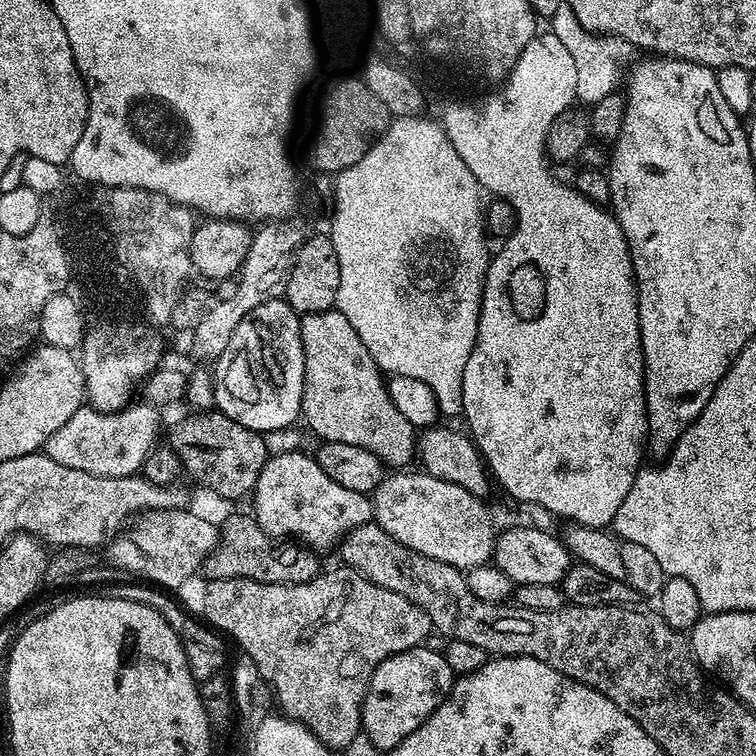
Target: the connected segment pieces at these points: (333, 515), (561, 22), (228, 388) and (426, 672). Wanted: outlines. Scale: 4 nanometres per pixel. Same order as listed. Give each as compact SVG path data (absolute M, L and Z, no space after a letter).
M304 450L269 456L258 474L250 501L256 507L254 519L273 538L293 536L293 541L313 550L335 549L348 532L373 519L372 502L365 493L346 490Z
M563 2L557 8L557 12L550 17L550 31L556 35L558 42L566 46L570 58L574 58L574 67L578 73L578 86L576 87L576 100L590 106L606 94L617 91L616 78L620 74L620 67L634 55L634 49L630 42L626 42L621 36L606 36L586 30L578 18L574 18L574 10L570 10L567 2Z
M276 299L265 300L238 322L230 346L214 362L215 407L261 434L297 423L304 389L300 316L283 299Z
M428 647L411 648L405 652L388 656L374 670L364 695L364 705L360 707L363 735L368 737L368 741L374 747L387 750L398 746L398 742L402 742L402 738L414 734L414 730L418 730L422 726L422 722L426 722L426 718L430 718L430 714L434 714L436 707L447 698L448 691L452 689L454 674L446 662L443 651L435 652L434 649Z

